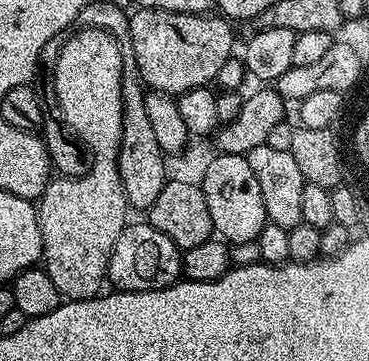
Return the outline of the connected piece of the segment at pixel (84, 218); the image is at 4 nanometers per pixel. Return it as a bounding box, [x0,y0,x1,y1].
[37,27,127,300]

